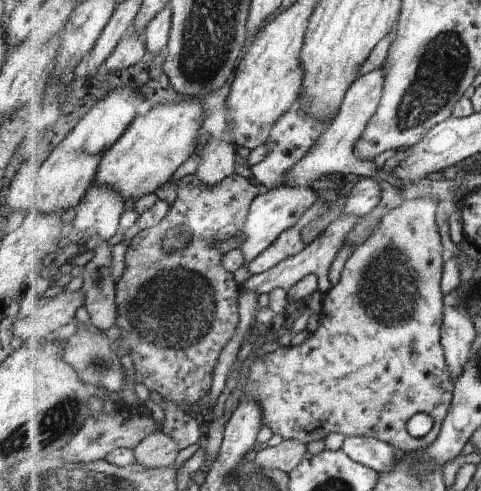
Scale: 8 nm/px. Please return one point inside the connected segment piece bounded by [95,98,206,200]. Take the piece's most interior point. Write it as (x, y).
(146, 157)

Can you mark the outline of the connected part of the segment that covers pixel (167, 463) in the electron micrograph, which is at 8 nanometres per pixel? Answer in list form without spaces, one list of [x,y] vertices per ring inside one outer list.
[[[161,429],[144,436],[143,440],[133,448],[136,463],[150,469],[172,467],[177,460],[178,450],[177,441]]]

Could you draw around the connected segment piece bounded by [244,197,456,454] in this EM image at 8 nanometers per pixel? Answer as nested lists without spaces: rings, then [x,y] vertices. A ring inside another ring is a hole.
[[[433,197],[406,199],[403,204],[393,209],[383,218],[379,226],[373,230],[368,239],[352,252],[344,264],[339,282],[325,293],[323,310],[320,314],[320,326],[300,345],[283,342],[275,351],[257,358],[249,368],[244,396],[255,399],[263,409],[264,424],[270,426],[275,434],[283,439],[298,440],[311,444],[316,440],[325,440],[331,432],[341,433],[347,437],[373,437],[392,444],[399,452],[414,454],[417,450],[425,452],[440,436],[444,420],[452,406],[456,382],[450,371],[448,360],[442,345],[443,326],[443,292],[441,292],[441,276],[443,276],[443,244],[437,226],[437,203]],[[418,412],[427,413],[434,420],[431,434],[425,438],[411,438],[407,423]]]

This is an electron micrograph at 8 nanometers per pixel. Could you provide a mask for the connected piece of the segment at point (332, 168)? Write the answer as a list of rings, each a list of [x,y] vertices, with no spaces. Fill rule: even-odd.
[[[383,67],[365,76],[359,77],[346,94],[346,99],[340,108],[339,114],[335,116],[332,127],[317,141],[317,144],[287,173],[284,183],[289,186],[312,186],[312,182],[324,176],[344,176],[349,173],[360,178],[374,177],[379,174],[378,169],[371,164],[364,164],[357,156],[355,146],[364,133],[369,121],[375,116],[384,95],[386,74]]]

